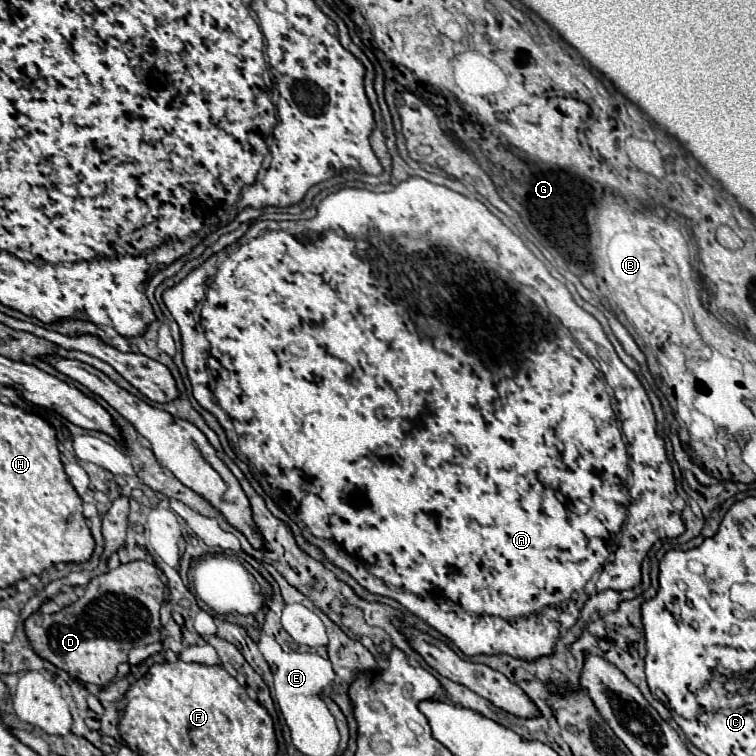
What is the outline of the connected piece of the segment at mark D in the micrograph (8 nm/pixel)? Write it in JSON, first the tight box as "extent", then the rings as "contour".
{"extent":[24,560,164,688],"contour":[[[134,560],[92,578],[84,596],[60,612],[34,612],[24,620],[24,632],[40,658],[80,682],[92,682],[102,688],[114,680],[116,668],[128,660],[130,648],[160,640],[162,604],[164,584],[158,576],[158,568],[150,562]]]}

